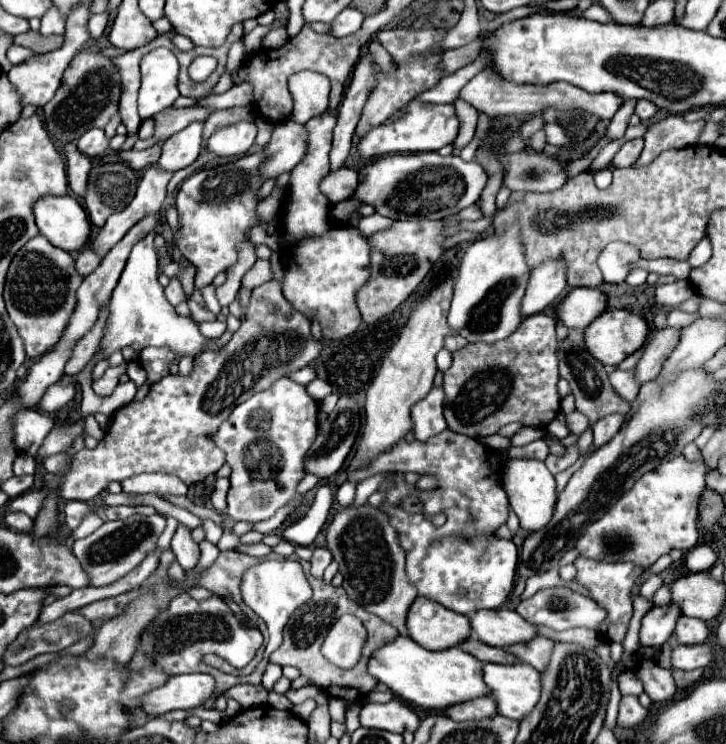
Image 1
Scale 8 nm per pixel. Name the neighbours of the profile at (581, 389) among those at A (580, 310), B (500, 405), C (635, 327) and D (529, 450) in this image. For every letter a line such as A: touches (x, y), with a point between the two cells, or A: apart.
A: touches (576, 329)
B: touches (558, 360)
C: touches (589, 353)
D: apart

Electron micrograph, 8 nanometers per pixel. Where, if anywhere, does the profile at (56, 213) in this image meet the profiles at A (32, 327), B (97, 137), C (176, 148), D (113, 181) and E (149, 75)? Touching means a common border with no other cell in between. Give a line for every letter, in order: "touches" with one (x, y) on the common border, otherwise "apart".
A: touches (55, 245)
B: apart
C: apart
D: touches (86, 212)
E: apart

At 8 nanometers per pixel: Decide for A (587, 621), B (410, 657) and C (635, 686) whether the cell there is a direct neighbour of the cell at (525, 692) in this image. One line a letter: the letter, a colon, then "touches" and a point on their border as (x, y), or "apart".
A: apart
B: touches (483, 680)
C: apart

